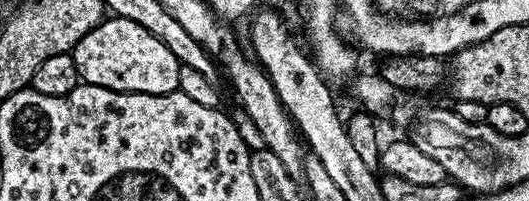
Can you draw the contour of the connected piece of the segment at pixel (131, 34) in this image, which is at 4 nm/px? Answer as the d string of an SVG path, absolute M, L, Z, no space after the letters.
M116 16L106 17L72 50L78 79L86 86L111 88L127 92L130 96L138 94L169 94L179 87L179 72L182 65L163 44L155 40L147 28Z

